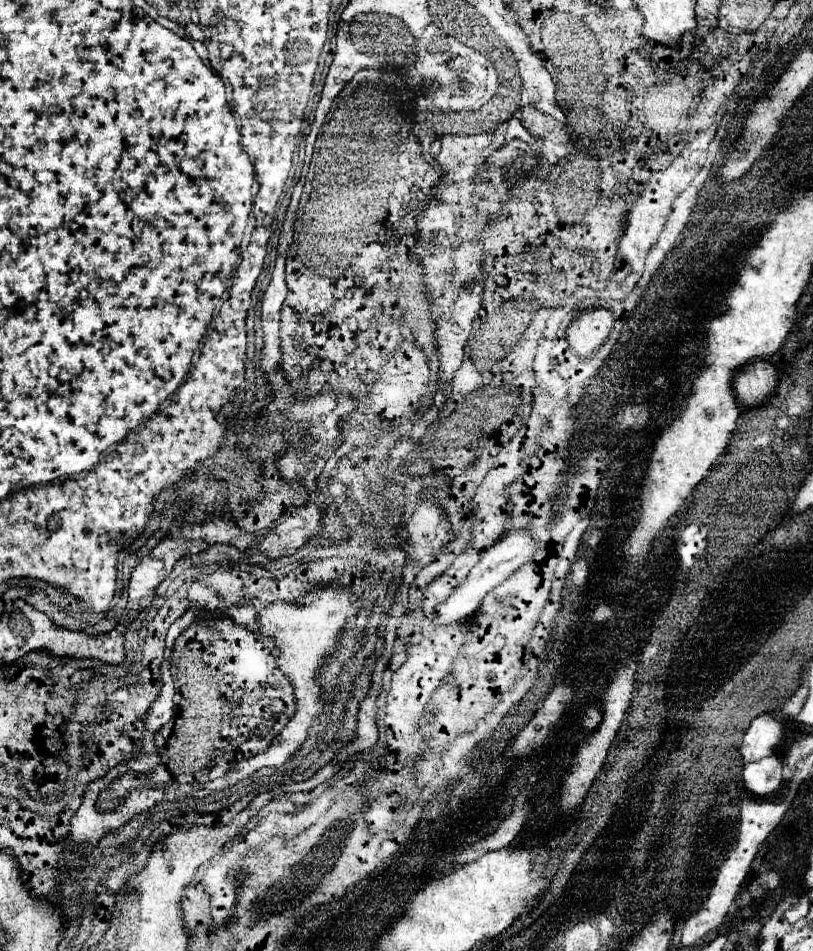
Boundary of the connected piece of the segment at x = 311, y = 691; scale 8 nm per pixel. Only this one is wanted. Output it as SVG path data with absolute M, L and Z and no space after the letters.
M314 585L306 591L302 603L272 603L262 605L258 599L250 601L252 605L238 607L242 621L238 625L256 631L268 629L268 635L274 639L274 647L278 651L278 669L290 679L296 699L296 713L282 729L282 733L268 747L268 765L282 767L306 741L308 727L316 719L316 715L324 709L322 687L316 679L318 669L324 665L324 657L334 653L334 647L340 637L340 629L354 615L354 595L342 587L320 587Z

